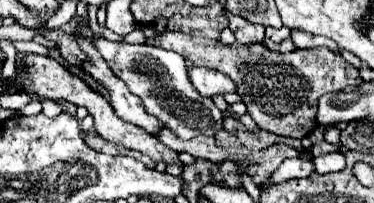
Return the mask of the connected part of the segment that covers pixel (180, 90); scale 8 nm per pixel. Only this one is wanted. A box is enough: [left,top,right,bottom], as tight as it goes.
[76,19,224,139]

